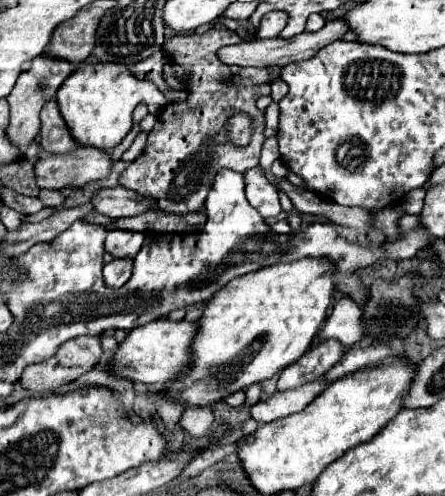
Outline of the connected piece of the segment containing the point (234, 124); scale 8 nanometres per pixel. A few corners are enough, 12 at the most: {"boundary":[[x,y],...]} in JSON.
{"boundary":[[249,116],[231,118],[229,136],[237,146],[247,144],[253,124]]}

